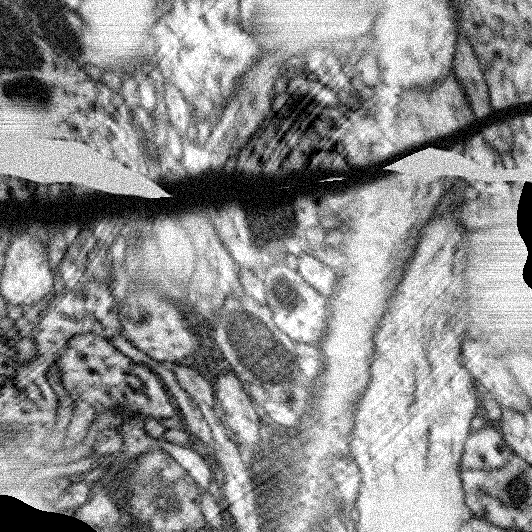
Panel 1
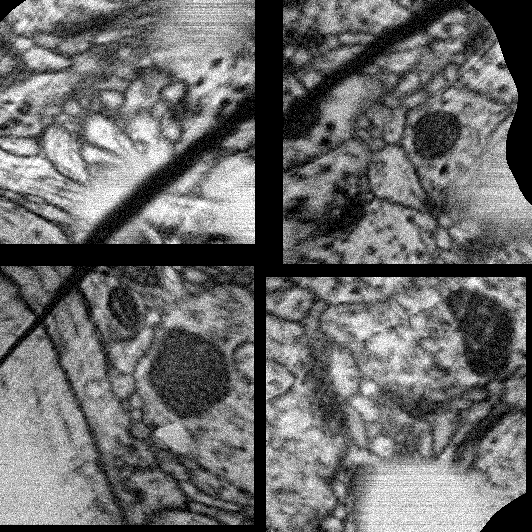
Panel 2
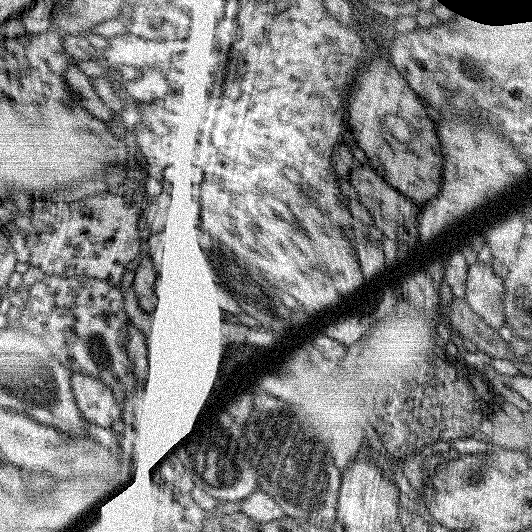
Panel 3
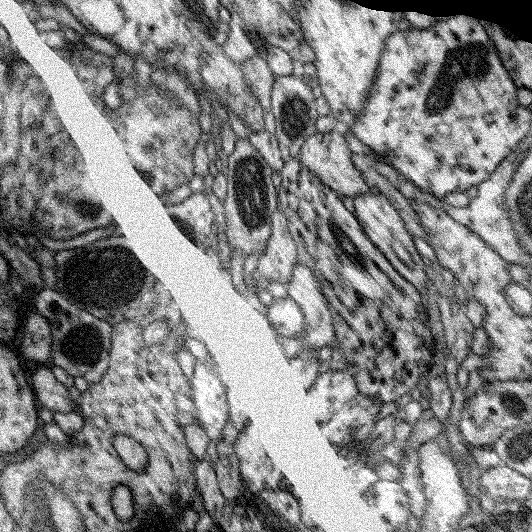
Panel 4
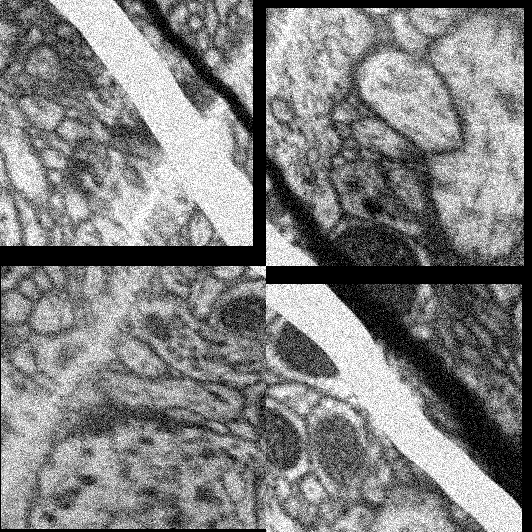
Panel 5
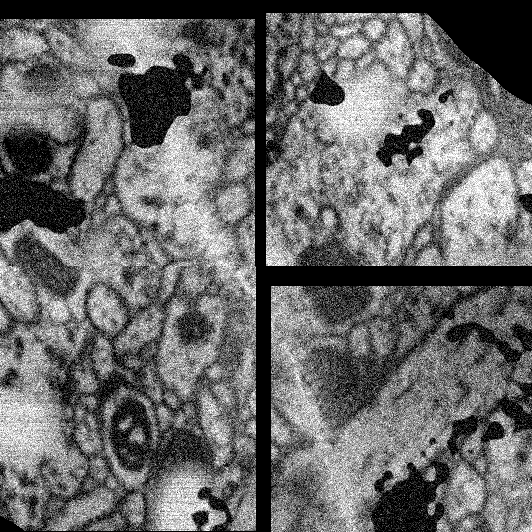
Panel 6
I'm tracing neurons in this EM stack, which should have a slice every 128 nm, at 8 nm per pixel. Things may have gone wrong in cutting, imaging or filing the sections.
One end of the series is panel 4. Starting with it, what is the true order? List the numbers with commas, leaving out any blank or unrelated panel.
4, 5, 3, 6, 2, 1

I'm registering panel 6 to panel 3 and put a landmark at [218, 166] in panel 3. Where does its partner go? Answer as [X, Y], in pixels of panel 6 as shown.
[315, 177]

